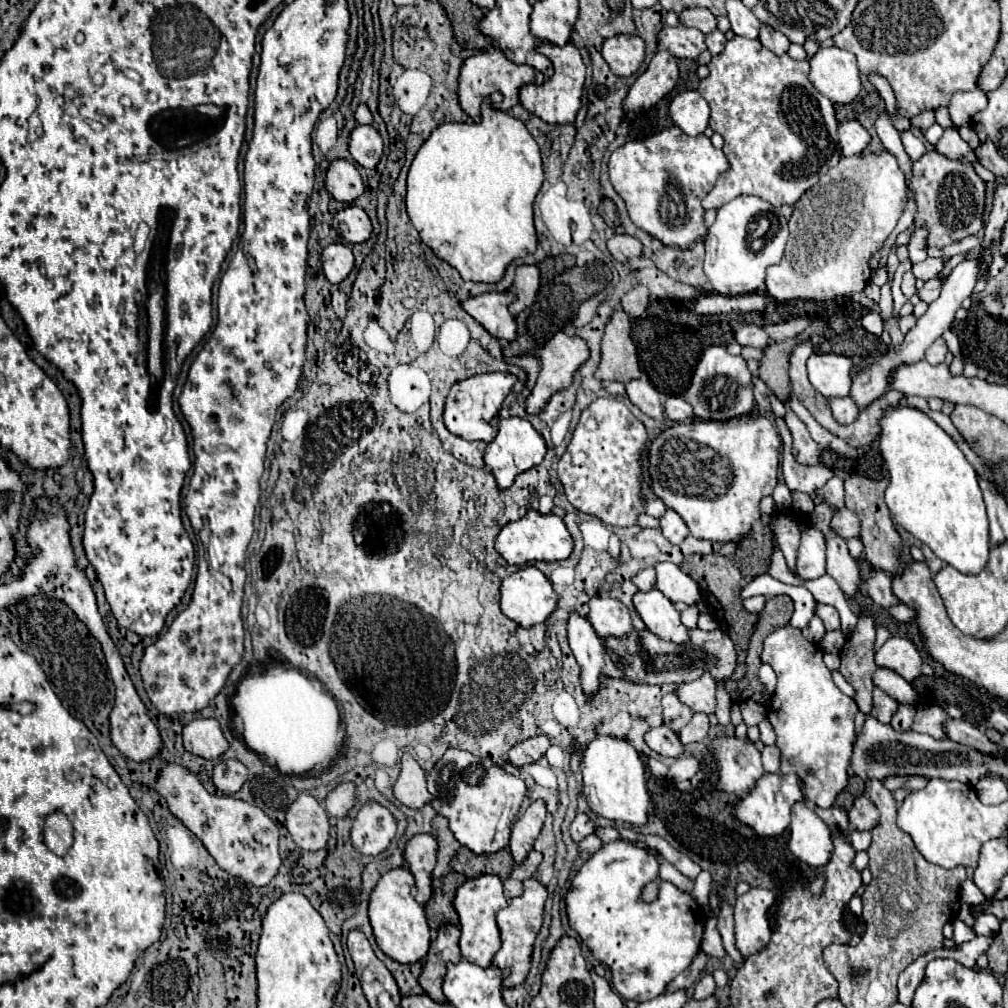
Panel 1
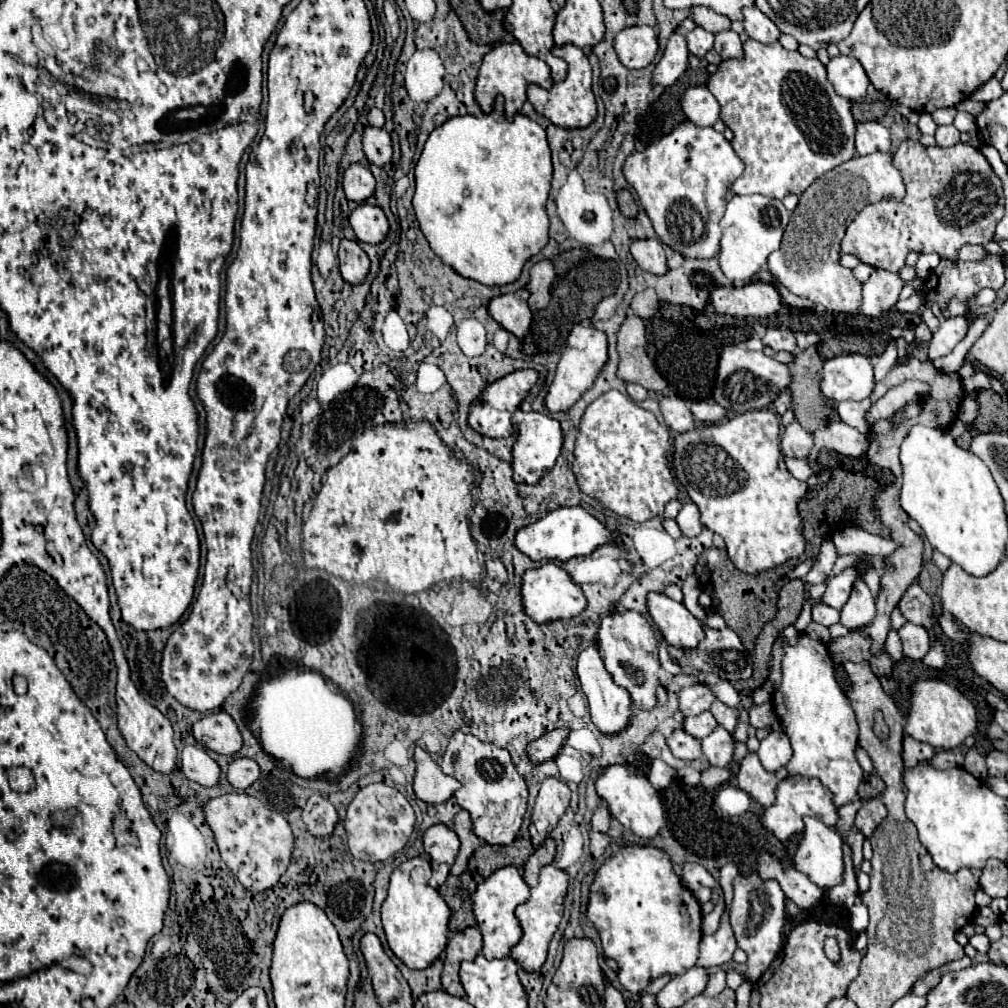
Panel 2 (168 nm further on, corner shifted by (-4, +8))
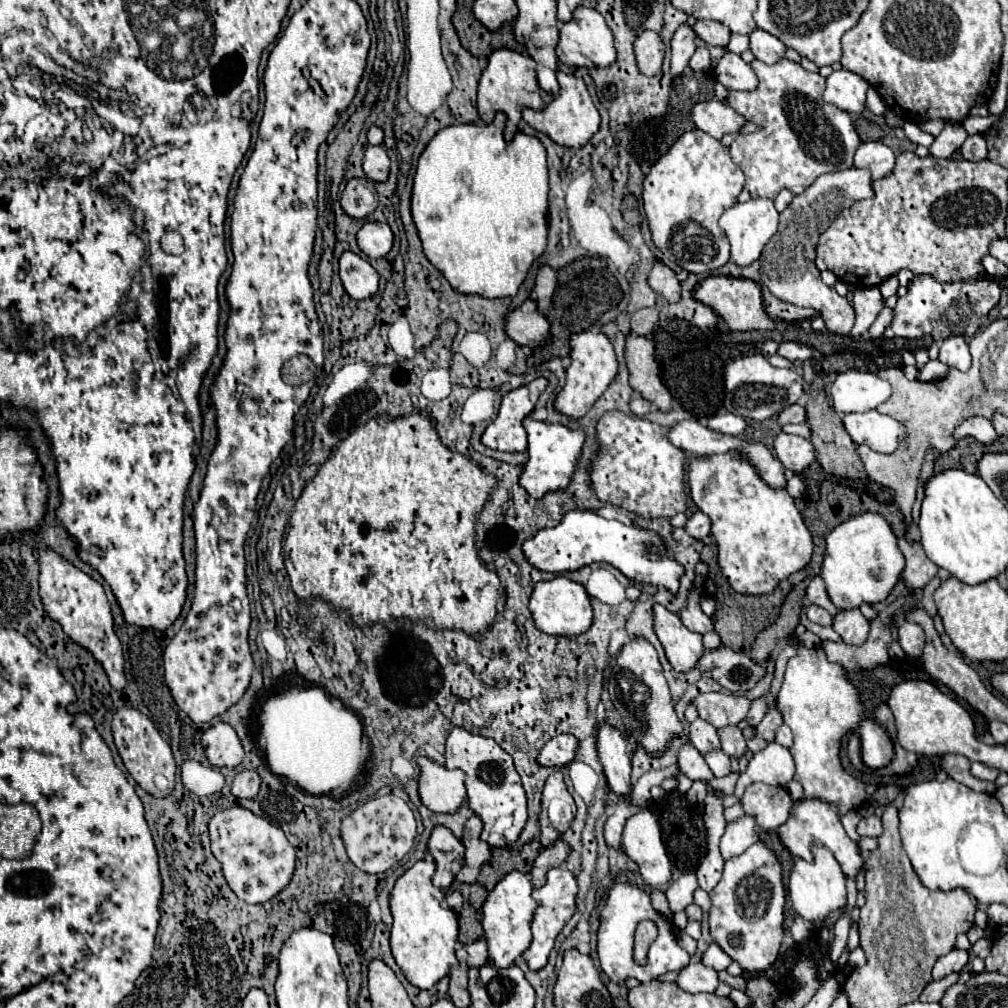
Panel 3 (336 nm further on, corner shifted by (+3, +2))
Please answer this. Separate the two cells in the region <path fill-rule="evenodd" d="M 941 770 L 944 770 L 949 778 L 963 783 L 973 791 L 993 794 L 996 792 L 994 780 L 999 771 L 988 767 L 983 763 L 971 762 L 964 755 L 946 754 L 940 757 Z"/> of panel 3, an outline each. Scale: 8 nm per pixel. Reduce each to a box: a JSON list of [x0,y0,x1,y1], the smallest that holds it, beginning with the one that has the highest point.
[[940,754,996,794],[970,762,999,782]]

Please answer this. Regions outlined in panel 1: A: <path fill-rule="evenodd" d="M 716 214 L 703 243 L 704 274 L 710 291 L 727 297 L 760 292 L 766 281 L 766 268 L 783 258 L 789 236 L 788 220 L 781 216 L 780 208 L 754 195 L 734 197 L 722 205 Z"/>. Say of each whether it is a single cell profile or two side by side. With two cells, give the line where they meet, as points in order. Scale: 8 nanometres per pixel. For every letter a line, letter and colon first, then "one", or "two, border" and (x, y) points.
A: one

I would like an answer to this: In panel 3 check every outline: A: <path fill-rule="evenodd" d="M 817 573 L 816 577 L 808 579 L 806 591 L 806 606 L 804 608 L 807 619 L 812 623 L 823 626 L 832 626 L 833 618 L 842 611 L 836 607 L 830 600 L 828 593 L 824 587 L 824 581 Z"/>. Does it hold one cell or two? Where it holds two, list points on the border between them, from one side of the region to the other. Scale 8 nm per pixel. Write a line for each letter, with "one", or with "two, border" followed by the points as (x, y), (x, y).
A: two, border (806, 603), (821, 606), (832, 618)

